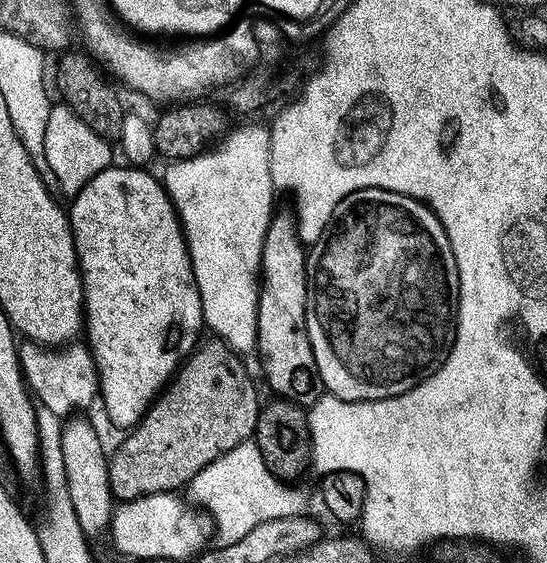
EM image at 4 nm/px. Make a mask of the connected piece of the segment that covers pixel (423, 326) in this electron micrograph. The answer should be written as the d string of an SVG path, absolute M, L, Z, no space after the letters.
M360 188L358 192L353 192L350 196L343 198L345 203L345 212L341 218L337 218L335 222L329 222L322 232L323 242L321 243L321 254L317 260L308 260L308 262L315 262L307 266L307 302L305 303L305 313L307 314L307 334L311 338L311 350L315 354L315 366L317 367L317 374L320 383L323 385L324 391L330 396L338 396L340 400L382 400L383 398L391 398L403 394L407 390L411 390L417 385L417 381L426 380L433 371L445 361L445 357L449 355L451 346L457 337L457 307L459 306L459 274L455 266L455 254L451 250L451 242L447 238L447 234L443 230L443 226L439 222L439 218L432 210L420 200L404 196L398 192L392 192L386 188Z

